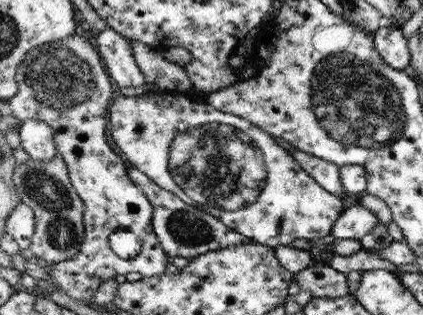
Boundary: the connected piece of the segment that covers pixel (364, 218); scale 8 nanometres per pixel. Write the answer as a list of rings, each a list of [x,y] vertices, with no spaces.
[[[355,204],[344,209],[339,218],[336,219],[335,225],[332,227],[331,234],[336,239],[360,239],[371,233],[371,230],[378,223],[377,216],[369,211],[369,208]]]

